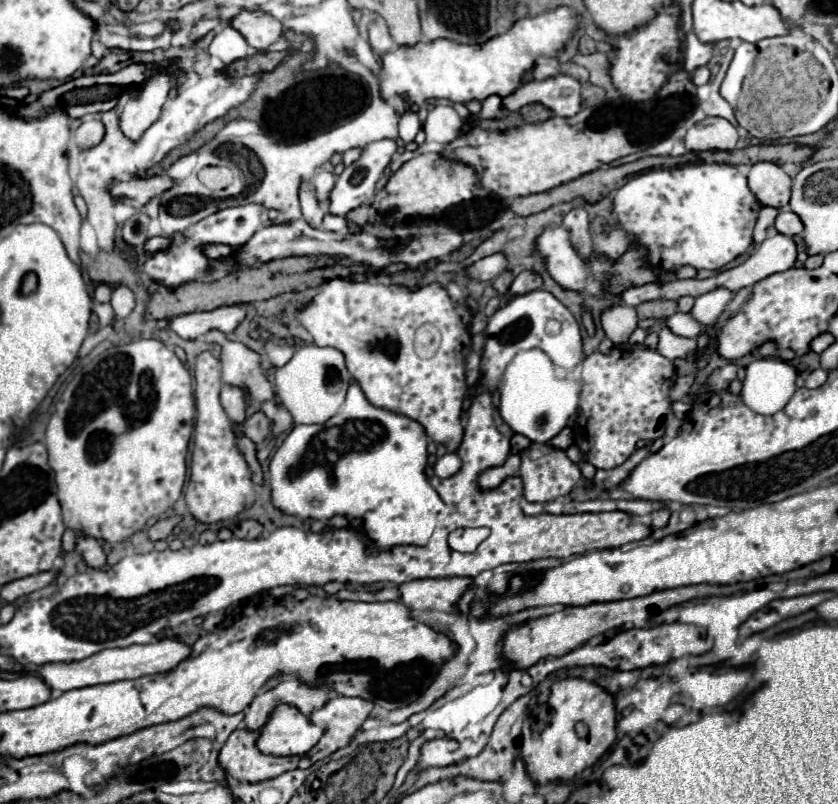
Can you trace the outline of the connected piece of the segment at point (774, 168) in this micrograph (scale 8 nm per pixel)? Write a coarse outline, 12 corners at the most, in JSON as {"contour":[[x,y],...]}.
{"contour":[[754,163],[748,187],[762,205],[784,207],[792,179],[776,163]]}

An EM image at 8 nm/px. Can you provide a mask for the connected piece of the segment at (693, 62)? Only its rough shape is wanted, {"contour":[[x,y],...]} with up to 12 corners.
{"contour":[[684,39],[684,69],[692,73],[712,57],[712,45]]}

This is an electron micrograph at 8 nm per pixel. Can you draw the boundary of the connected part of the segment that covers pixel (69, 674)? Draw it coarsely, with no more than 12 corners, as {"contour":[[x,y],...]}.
{"contour":[[182,641],[104,649],[44,663],[52,691],[164,673],[188,655]]}

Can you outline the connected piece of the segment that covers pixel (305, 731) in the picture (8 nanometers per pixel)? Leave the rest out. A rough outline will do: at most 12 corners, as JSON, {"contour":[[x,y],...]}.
{"contour":[[280,705],[256,745],[268,755],[304,755],[324,729]]}

